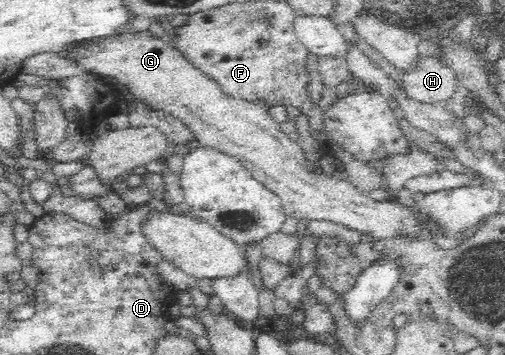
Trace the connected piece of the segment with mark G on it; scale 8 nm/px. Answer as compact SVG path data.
M144 30L142 32L127 32L122 35L114 35L111 37L100 37L93 39L84 39L82 41L73 42L69 47L66 47L62 52L60 52L67 60L72 61L76 66L83 68L85 72L94 73L102 76L112 76L112 78L116 78L120 85L124 85L126 88L130 88L132 90L132 94L136 94L136 98L142 98L142 100L148 103L148 106L152 110L163 111L168 115L172 115L177 119L180 119L188 128L196 135L196 140L200 142L202 147L210 147L224 154L230 155L232 158L238 159L243 166L253 174L253 178L258 182L261 182L268 190L272 190L274 194L277 194L280 197L281 203L283 204L283 209L288 217L295 217L296 219L308 219L308 220L327 220L328 222L335 222L340 225L348 226L352 230L356 230L356 232L360 232L360 234L368 234L368 236L372 236L374 240L384 240L384 238L388 238L388 240L392 238L398 238L398 236L403 236L404 238L413 238L415 241L419 239L428 238L432 241L442 244L453 243L453 237L449 236L452 231L443 227L438 221L434 221L434 217L430 215L430 213L426 213L426 211L420 211L420 207L415 206L411 208L410 206L404 206L402 202L392 201L390 199L386 199L382 202L380 200L373 200L369 193L365 193L361 191L350 179L344 178L344 176L337 176L336 174L327 174L326 172L320 172L320 170L316 170L316 166L314 163L306 158L306 154L304 154L304 150L298 144L298 141L295 142L293 139L290 139L281 129L280 123L274 121L272 116L270 115L270 105L264 101L249 101L242 99L235 99L229 97L220 84L214 81L208 73L204 72L202 69L196 67L194 63L192 63L192 59L188 58L188 55L184 55L182 51L178 51L178 47L174 47L172 43L166 42L166 40L162 40L162 38L156 38L154 34L148 30Z

